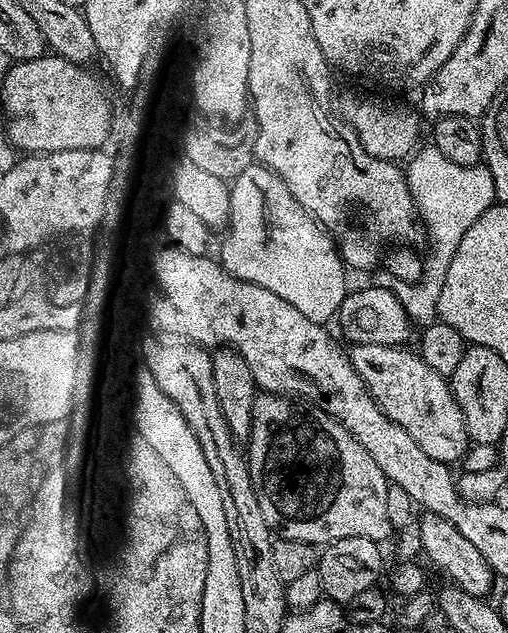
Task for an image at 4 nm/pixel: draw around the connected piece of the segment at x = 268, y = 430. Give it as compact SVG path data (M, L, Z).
M261 394L253 403L253 417L249 427L249 439L247 441L247 463L251 482L255 494L259 498L259 510L263 510L263 518L268 522L270 529L275 530L276 535L282 540L298 540L307 542L314 546L324 546L343 538L365 538L385 542L385 539L394 531L391 522L387 518L387 490L390 482L386 480L383 472L379 470L375 459L364 449L364 446L358 442L339 421L328 413L318 410L316 407L309 406L309 409L296 408L292 404L292 399L284 395Z

